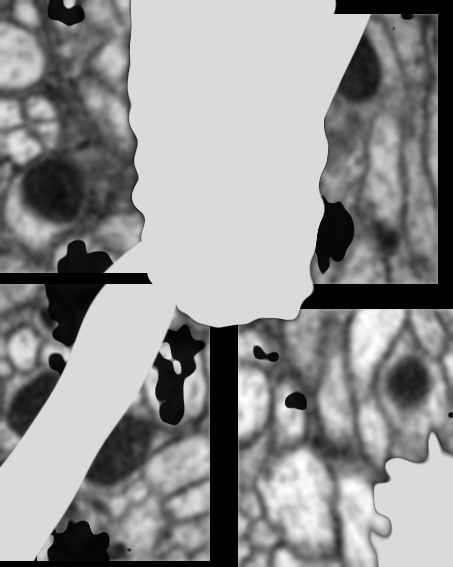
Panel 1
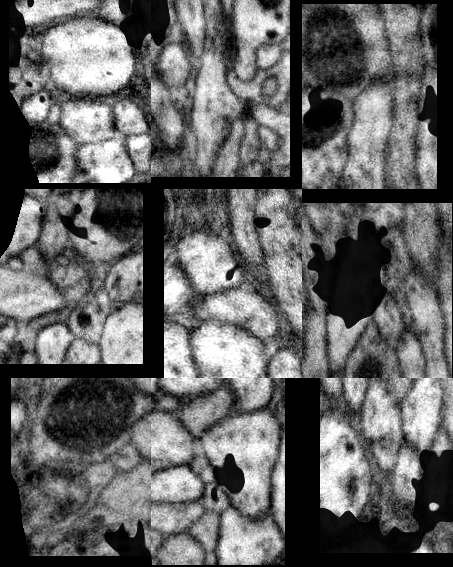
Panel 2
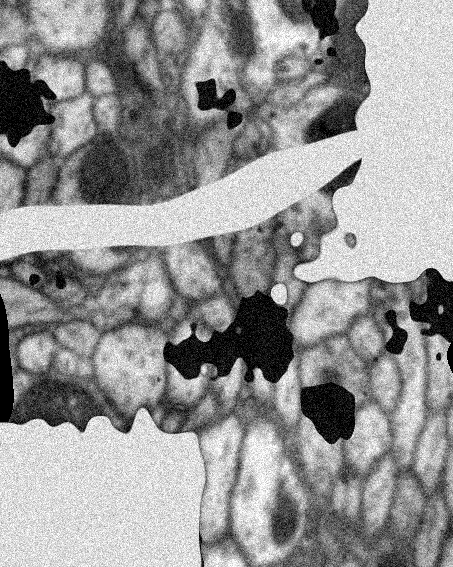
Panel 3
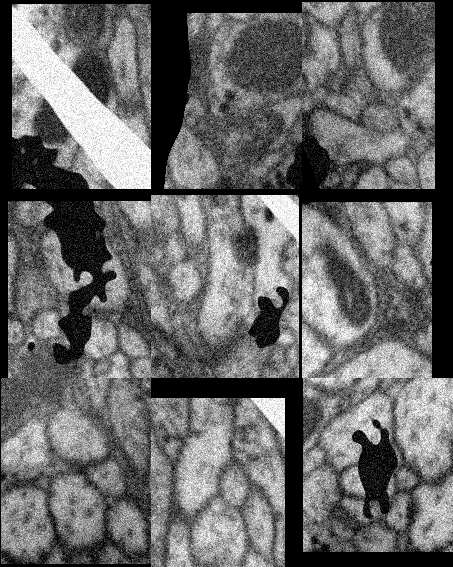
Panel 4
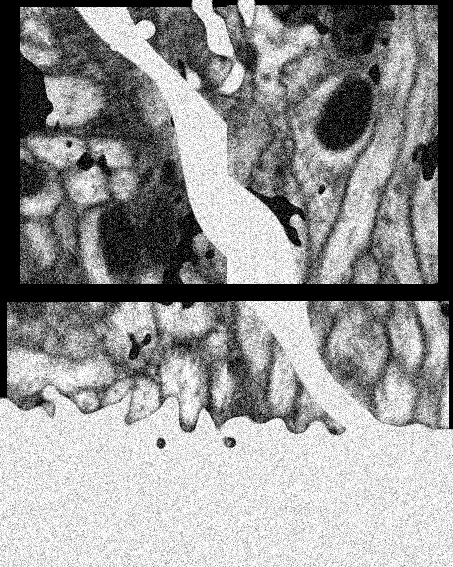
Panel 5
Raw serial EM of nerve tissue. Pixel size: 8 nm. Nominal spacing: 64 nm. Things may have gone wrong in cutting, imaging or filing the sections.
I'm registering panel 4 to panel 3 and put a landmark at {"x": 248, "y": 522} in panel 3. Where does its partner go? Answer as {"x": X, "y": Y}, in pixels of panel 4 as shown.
{"x": 318, "y": 313}

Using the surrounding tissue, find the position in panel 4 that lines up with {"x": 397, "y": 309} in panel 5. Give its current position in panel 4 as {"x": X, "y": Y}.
{"x": 251, "y": 491}

